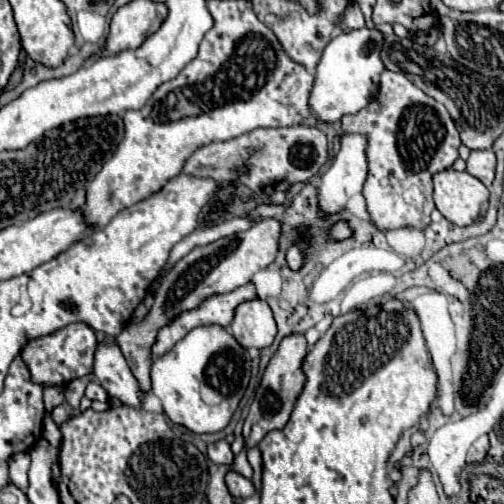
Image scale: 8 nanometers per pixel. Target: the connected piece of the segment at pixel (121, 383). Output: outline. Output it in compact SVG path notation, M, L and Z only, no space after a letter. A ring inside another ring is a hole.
M104 337L94 353L94 377L110 397L118 397L128 407L140 407L144 395L138 389L122 351L114 337Z

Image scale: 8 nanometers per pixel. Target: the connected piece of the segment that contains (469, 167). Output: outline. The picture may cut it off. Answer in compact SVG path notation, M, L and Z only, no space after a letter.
M488 149L472 151L466 161L466 171L474 175L476 179L480 179L486 187L490 187L490 183L494 181L494 171L496 171L494 151L488 151Z

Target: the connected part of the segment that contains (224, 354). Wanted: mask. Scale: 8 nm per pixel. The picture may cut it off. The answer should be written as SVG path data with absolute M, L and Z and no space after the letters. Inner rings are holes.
M220 325L198 327L198 329L192 329L184 339L180 339L170 349L170 353L164 353L162 357L154 359L152 393L162 401L164 413L170 417L170 421L184 425L192 433L216 433L230 423L244 395L244 389L248 387L250 371L252 371L252 365L250 365L248 351L242 349L238 341L234 341L234 335L228 329ZM208 371L228 371L228 373L224 375L220 373L218 375L220 383L210 385ZM202 385L216 389L220 399L214 405L202 399L202 391L200 391Z

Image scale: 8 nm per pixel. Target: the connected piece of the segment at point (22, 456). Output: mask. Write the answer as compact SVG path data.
M16 453L14 457L10 457L10 481L18 485L22 491L26 491L28 485L28 467L30 467L28 453Z

